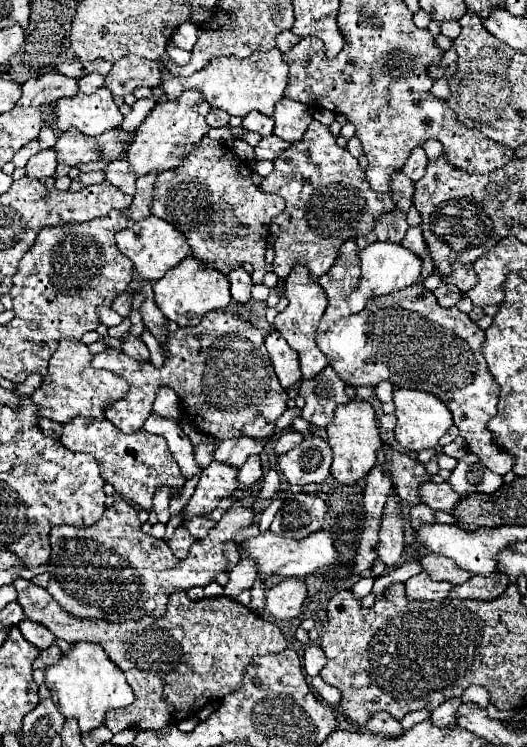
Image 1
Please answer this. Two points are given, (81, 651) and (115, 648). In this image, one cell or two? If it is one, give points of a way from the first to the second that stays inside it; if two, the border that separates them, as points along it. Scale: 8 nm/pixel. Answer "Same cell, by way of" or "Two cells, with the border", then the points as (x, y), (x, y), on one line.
Two cells, with the border (70, 644), (89, 642), (100, 645), (103, 651), (106, 651), (106, 654), (108, 654), (110, 660), (125, 674), (126, 680), (133, 690), (134, 700)

